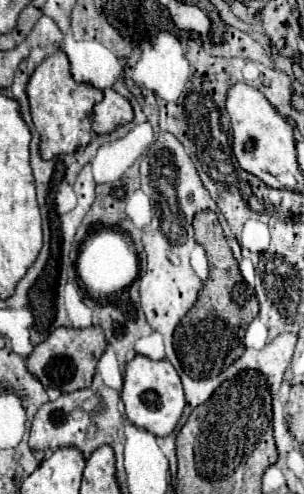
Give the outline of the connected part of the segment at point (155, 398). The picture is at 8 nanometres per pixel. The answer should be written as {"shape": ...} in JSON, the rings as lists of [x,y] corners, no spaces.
{"shape":[[[136,355],[134,359],[130,359],[126,365],[124,387],[122,387],[120,395],[126,405],[126,417],[134,425],[138,425],[142,429],[150,429],[150,433],[154,433],[158,437],[170,435],[184,411],[182,381],[168,359],[152,361],[144,355]]]}

